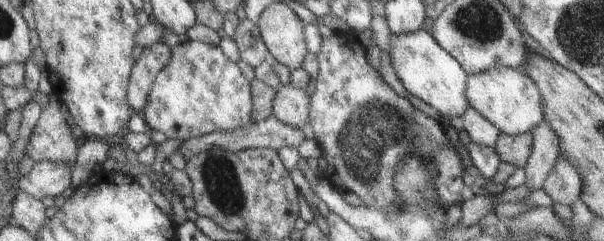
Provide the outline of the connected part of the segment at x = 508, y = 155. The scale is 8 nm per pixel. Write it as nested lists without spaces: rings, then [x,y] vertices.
[[[532,131],[523,132],[518,135],[501,133],[494,144],[493,149],[500,157],[501,162],[513,164],[522,168],[533,149]]]

